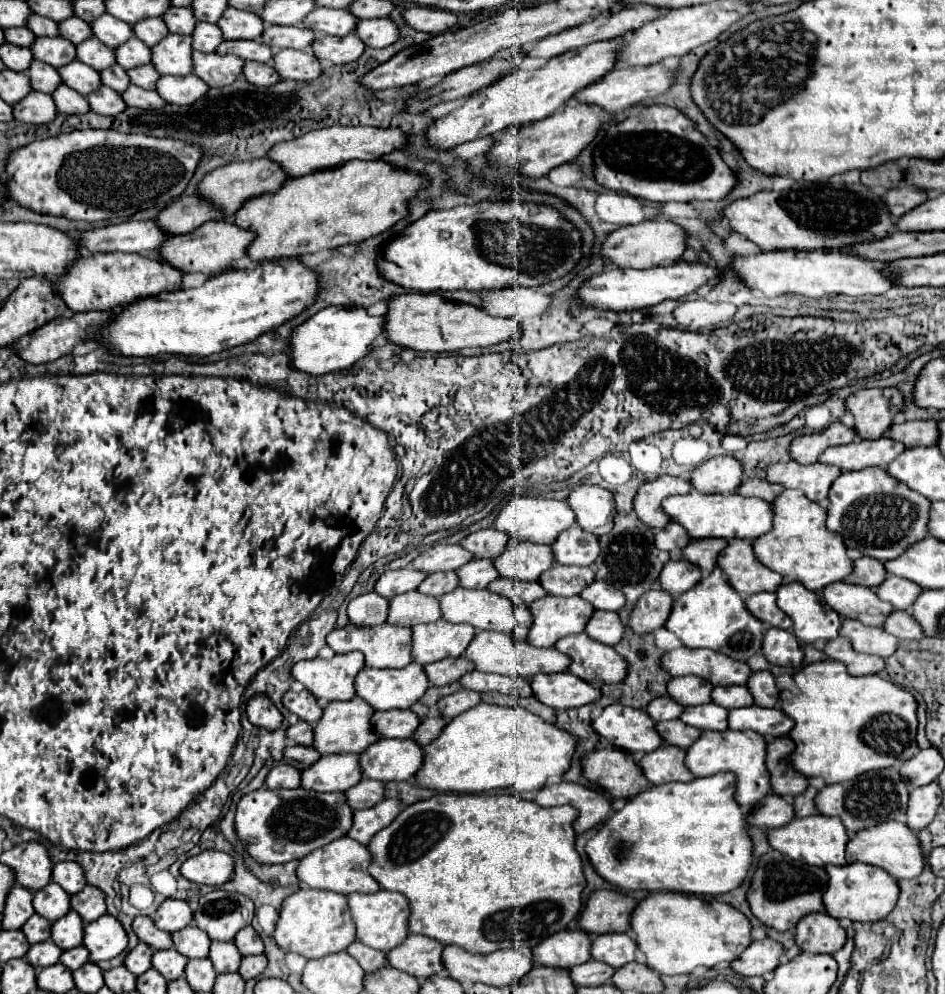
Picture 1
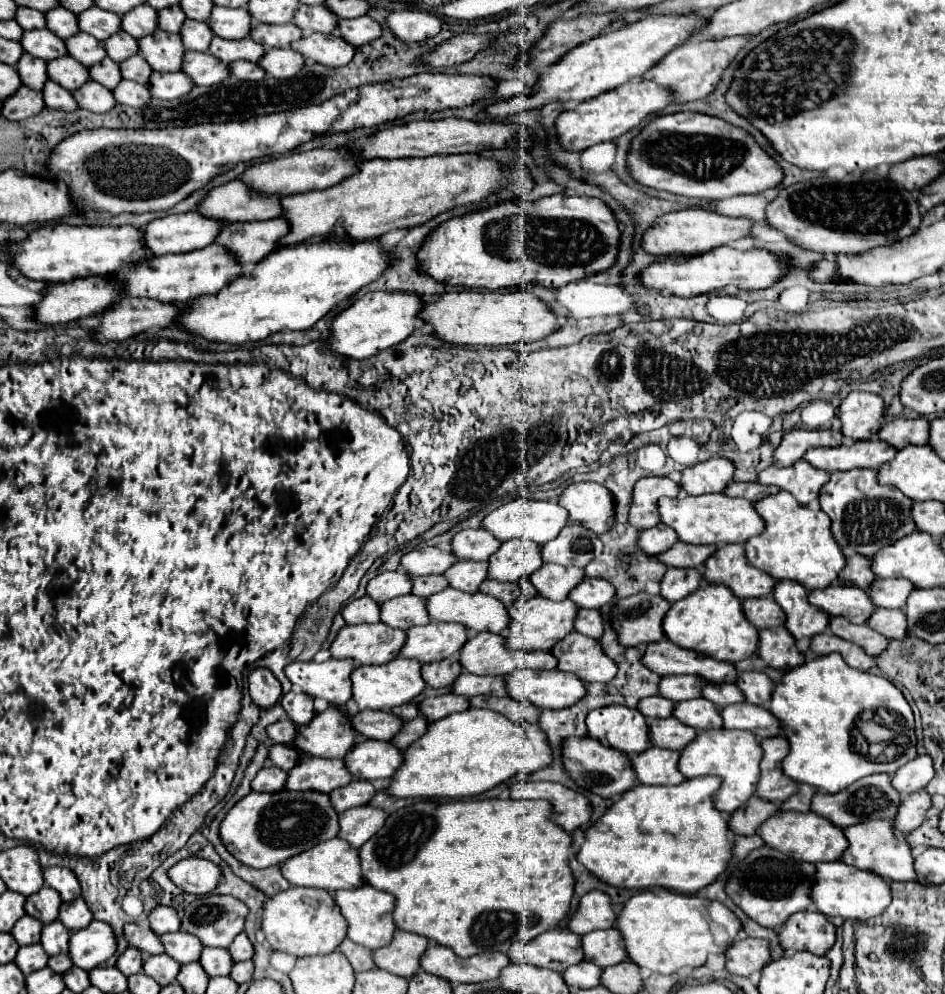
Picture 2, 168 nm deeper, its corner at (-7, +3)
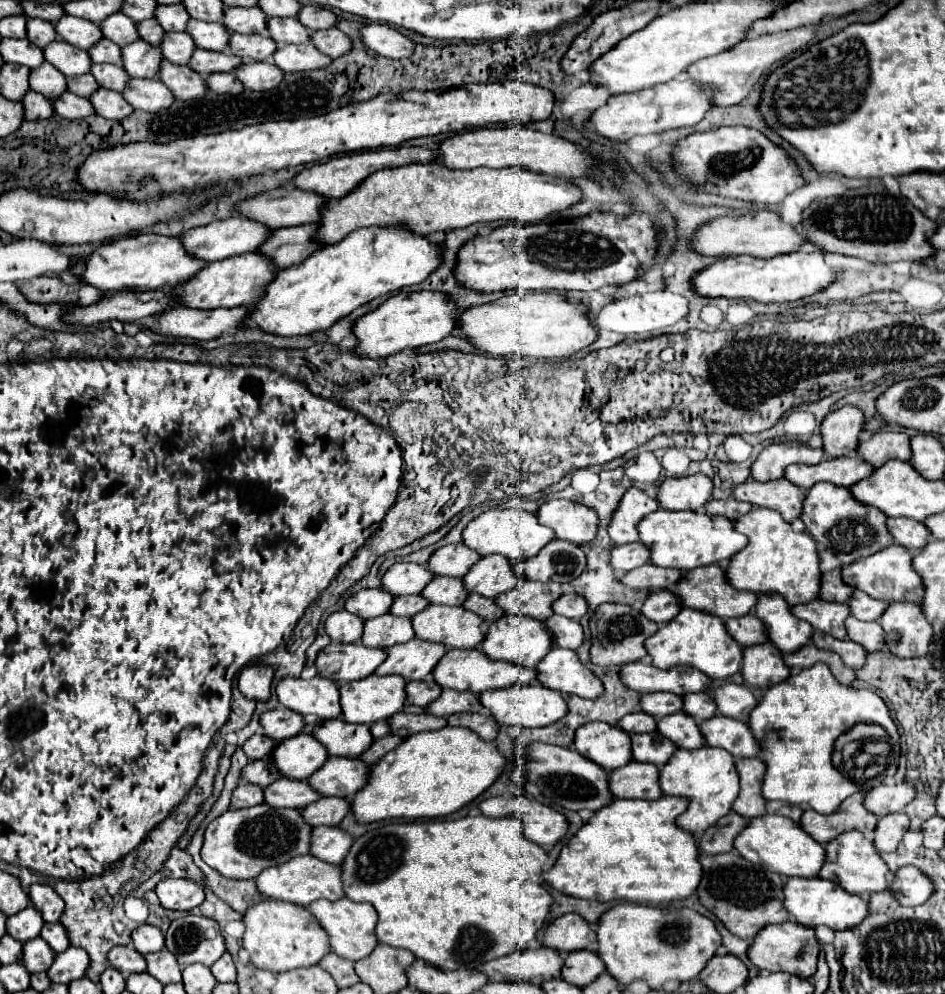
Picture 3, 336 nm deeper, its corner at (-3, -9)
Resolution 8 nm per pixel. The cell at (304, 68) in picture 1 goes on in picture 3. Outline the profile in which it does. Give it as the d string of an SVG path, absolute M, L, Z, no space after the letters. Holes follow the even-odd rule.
M250 61L250 63L240 63L234 69L234 75L238 81L242 81L244 89L248 91L266 91L274 89L278 81L282 81L284 73L268 61Z

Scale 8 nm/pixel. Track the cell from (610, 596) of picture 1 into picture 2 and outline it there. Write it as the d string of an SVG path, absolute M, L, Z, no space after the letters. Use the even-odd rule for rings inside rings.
M584 579L576 589L570 591L568 595L578 607L586 609L600 609L602 605L610 603L616 599L614 585L610 581L602 579Z

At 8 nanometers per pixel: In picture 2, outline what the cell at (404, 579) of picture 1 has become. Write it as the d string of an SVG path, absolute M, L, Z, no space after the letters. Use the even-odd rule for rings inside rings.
M396 569L396 571L386 571L386 573L380 573L376 575L368 587L366 587L368 595L378 601L378 603L384 603L388 599L394 599L398 595L406 595L412 591L412 577L402 571L402 569Z

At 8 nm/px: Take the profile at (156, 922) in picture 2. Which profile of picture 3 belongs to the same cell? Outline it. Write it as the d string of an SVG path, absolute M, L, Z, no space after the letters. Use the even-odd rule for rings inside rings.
M140 925L132 931L132 945L140 955L148 955L162 949L162 933L158 927Z

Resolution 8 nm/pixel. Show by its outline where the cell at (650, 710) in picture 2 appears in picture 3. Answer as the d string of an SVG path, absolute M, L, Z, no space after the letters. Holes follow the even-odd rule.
M630 713L618 721L618 727L626 733L652 733L656 725L656 719L652 719L648 713Z

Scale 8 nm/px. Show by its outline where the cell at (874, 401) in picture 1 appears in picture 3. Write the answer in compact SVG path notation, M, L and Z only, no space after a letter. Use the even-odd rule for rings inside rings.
M852 405L832 411L820 425L822 449L826 451L826 455L828 457L856 455L862 423L864 423L862 411Z

